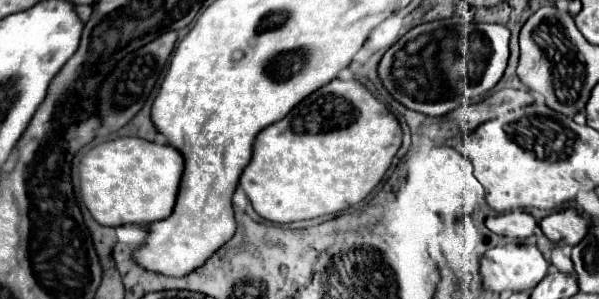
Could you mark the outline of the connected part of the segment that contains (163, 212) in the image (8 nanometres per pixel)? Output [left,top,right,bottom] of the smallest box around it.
[79,137,185,225]

